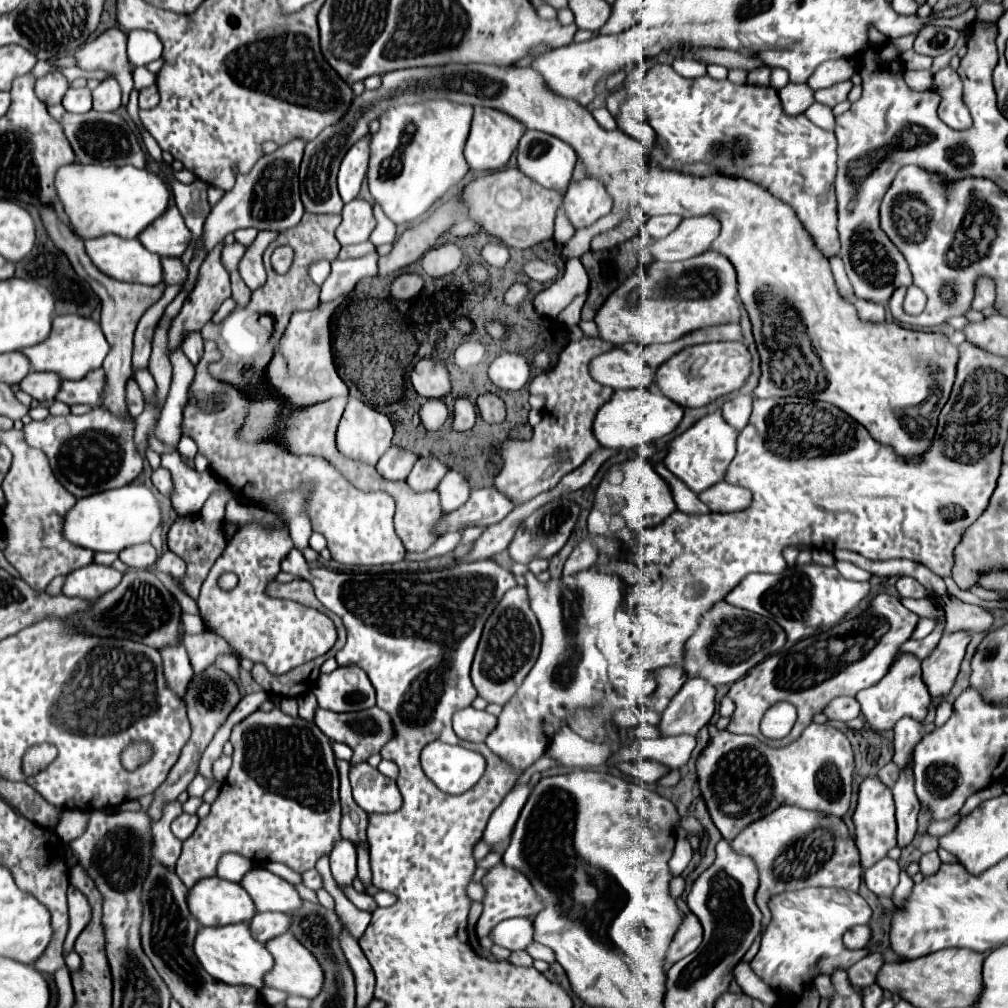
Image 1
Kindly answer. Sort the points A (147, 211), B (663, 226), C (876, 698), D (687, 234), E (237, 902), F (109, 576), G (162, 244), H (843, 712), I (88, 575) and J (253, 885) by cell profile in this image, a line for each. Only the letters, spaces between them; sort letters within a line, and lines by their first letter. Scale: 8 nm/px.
A
B
C
D
E
F I
G
H
J

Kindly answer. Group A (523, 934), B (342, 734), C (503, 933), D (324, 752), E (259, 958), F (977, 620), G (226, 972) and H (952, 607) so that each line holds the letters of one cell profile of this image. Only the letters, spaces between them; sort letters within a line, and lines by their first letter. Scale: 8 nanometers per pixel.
A C
B
D
E G
F H

